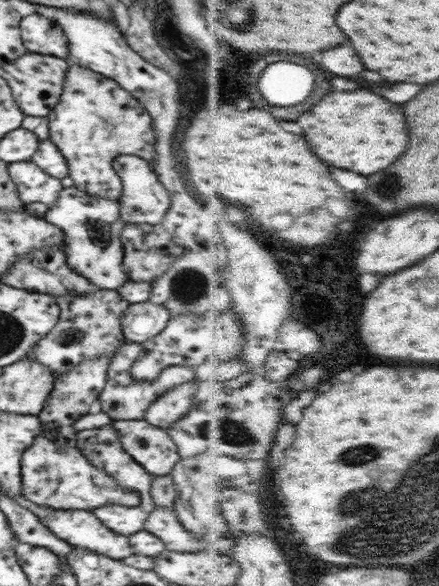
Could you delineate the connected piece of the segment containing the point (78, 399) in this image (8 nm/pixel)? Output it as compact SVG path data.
M97 354L96 358L82 362L77 368L68 370L56 376L54 388L50 392L50 396L45 402L45 407L41 410L38 417L41 421L41 434L35 437L32 445L22 454L20 473L22 476L22 493L23 496L36 505L45 509L79 509L93 511L99 507L123 505L137 506L140 498L134 490L127 490L116 483L106 472L100 468L95 468L84 456L79 452L76 446L76 430L73 425L76 420L89 413L90 406L99 400L99 393L103 390L107 380L107 369L110 365L112 356Z

